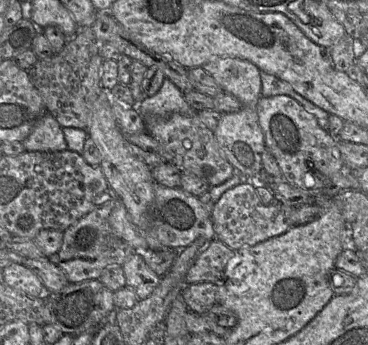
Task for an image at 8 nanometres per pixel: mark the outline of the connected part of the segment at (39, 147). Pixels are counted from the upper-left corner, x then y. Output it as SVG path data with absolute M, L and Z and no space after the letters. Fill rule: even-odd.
M44 113L35 123L30 134L22 141L29 152L60 152L67 150L62 127L49 113Z

